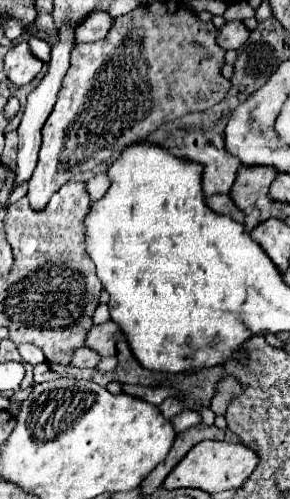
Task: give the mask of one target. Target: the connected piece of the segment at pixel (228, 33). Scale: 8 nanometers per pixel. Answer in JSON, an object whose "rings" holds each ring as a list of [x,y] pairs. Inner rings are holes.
{"rings":[[[230,21],[220,29],[218,43],[224,49],[240,49],[250,37],[250,29],[242,21]]]}

